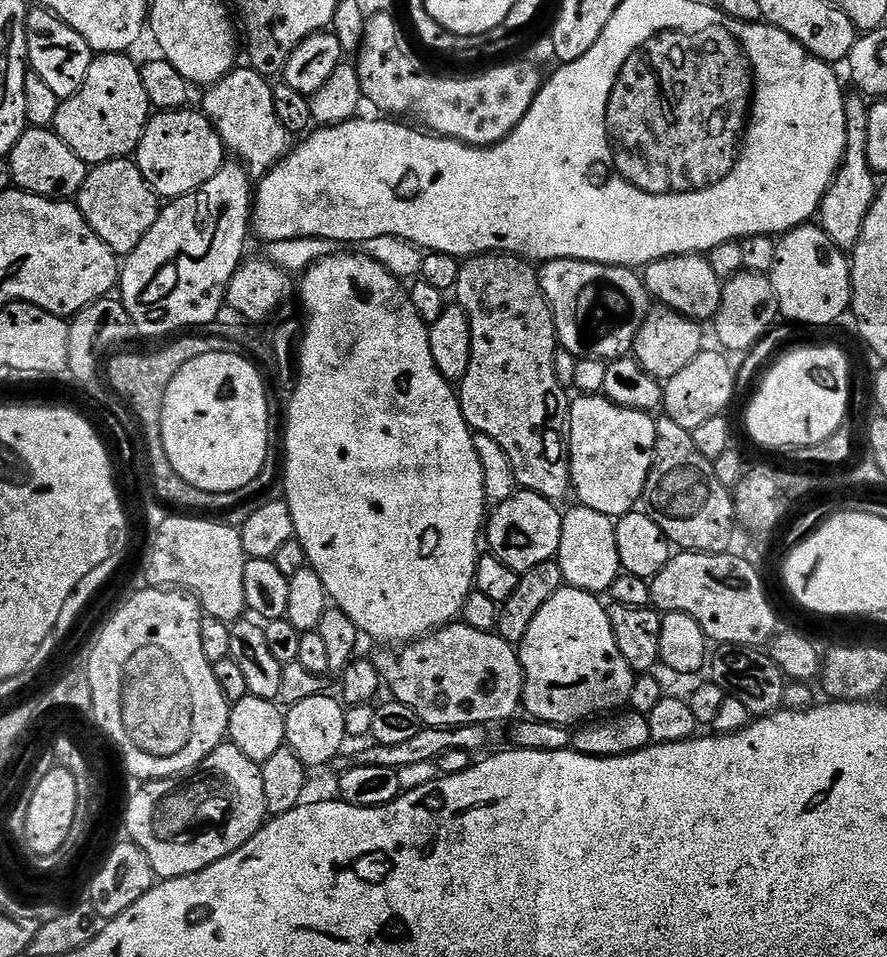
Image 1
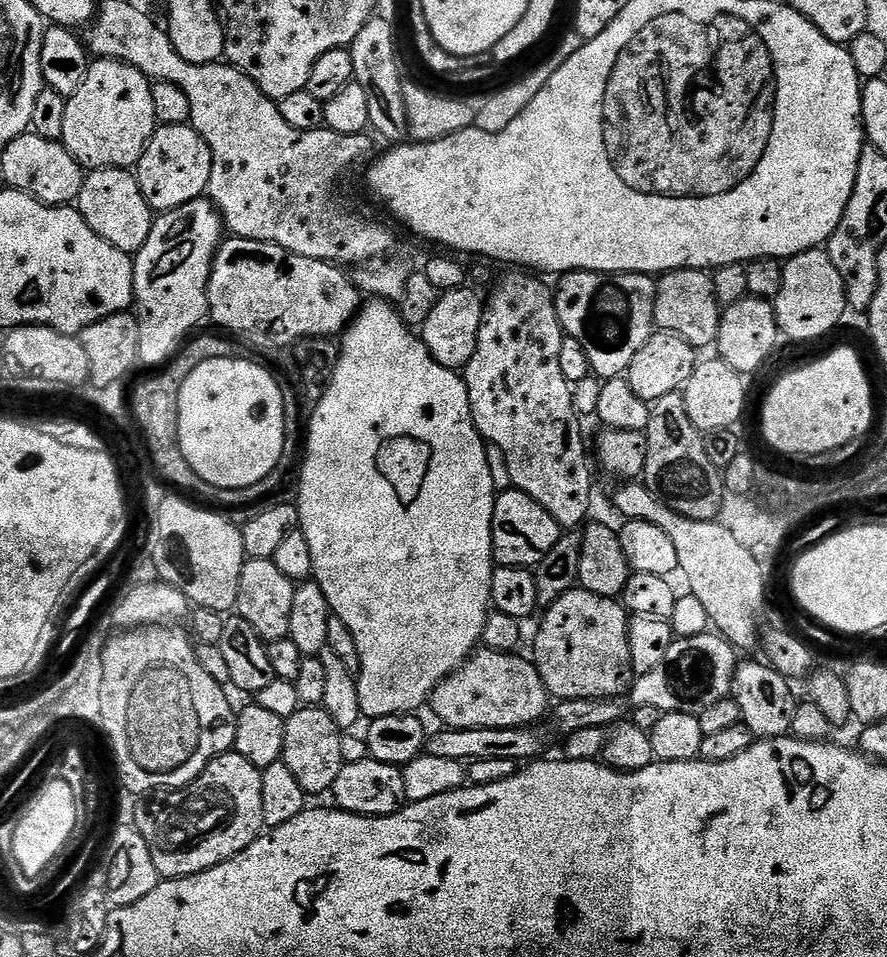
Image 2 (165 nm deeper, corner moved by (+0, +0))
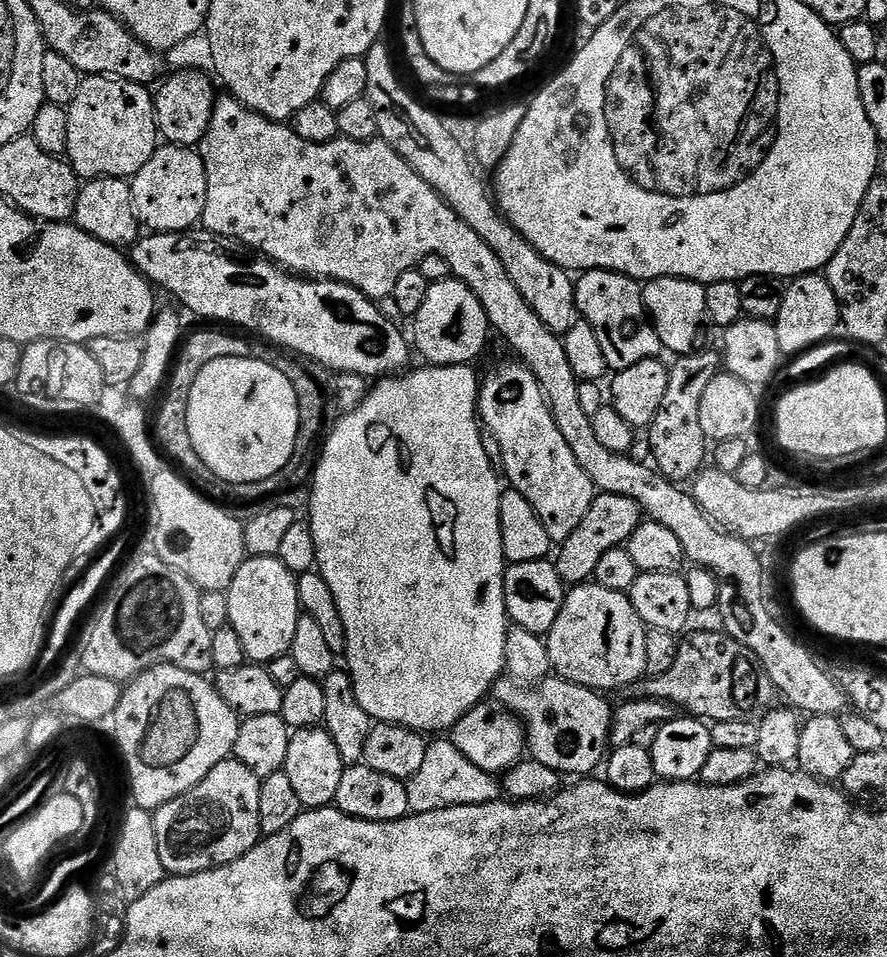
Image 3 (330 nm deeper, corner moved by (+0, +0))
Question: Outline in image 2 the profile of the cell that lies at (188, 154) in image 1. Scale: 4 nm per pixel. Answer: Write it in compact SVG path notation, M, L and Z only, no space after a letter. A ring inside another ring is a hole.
M188 124L160 126L150 138L134 175L153 213L159 214L201 199L208 191L211 165L210 150L195 128Z

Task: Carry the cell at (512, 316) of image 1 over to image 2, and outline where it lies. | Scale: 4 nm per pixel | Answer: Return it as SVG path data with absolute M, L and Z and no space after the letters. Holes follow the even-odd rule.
M524 270L505 272L508 273L486 296L478 346L474 358L470 358L462 372L470 394L470 410L485 441L506 454L512 487L530 494L534 502L541 504L560 523L561 529L576 530L589 519L588 511L592 508L592 468L584 453L584 436L580 433L582 420L576 415L572 385L562 374L561 351L565 335L558 318L556 297L553 289L540 281L543 279L539 275Z

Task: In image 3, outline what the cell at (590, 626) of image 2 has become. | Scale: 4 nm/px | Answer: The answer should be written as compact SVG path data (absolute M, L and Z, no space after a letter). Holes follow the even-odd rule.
M585 582L575 585L565 595L562 602L562 610L558 610L558 618L554 618L554 626L548 632L546 643L548 645L548 653L550 654L550 662L552 663L552 672L559 679L569 680L578 686L586 686L597 690L608 690L604 688L624 688L627 684L632 684L643 681L646 676L646 638L648 637L649 629L642 622L642 618L638 618L638 614L634 610L631 600L623 592L615 592L614 590L606 590L602 586L598 586L595 582Z

